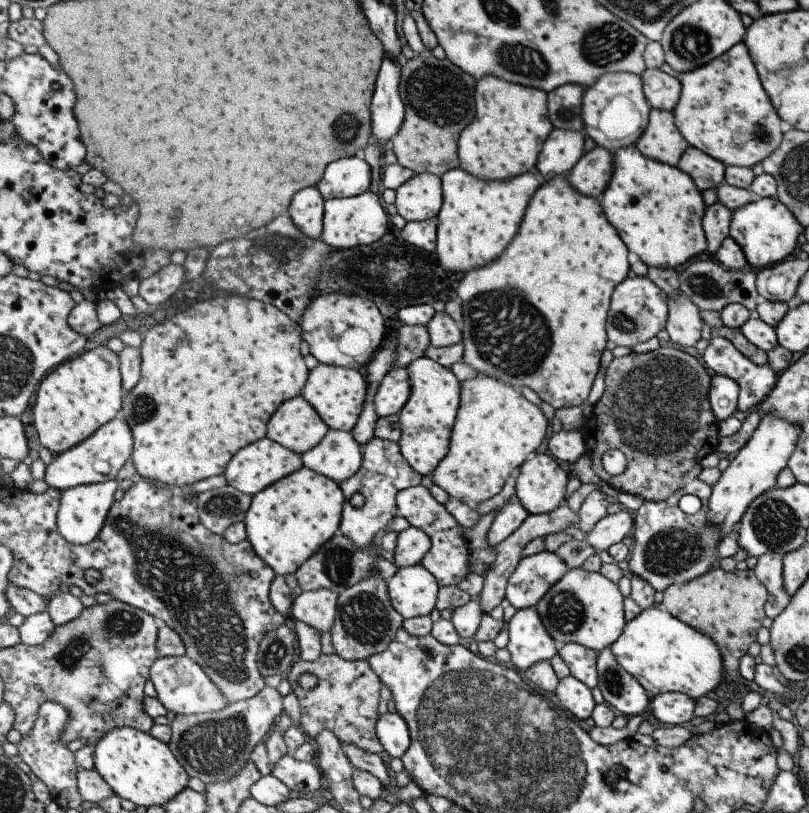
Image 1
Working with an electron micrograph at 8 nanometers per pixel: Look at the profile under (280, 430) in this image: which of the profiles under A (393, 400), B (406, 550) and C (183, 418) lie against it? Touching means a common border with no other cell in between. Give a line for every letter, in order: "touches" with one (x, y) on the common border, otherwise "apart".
A: apart
B: apart
C: touches (276, 412)

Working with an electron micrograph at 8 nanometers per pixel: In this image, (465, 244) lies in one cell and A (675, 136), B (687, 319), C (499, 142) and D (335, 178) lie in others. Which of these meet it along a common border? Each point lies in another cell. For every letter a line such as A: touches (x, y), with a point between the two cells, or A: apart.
A: apart
B: apart
C: touches (493, 179)
D: apart

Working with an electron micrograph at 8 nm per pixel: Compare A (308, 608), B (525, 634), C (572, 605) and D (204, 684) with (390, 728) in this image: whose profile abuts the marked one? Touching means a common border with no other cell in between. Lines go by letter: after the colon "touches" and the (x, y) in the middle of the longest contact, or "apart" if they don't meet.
A: apart
B: apart
C: apart
D: apart

